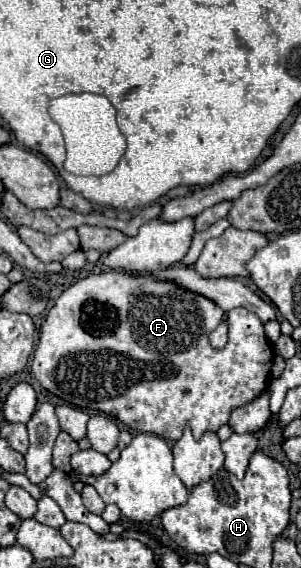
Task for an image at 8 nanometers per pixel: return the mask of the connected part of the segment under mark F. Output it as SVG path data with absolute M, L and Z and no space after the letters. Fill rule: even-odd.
M108 271L108 273L100 273L100 275L88 275L80 281L76 281L74 285L70 285L54 303L54 307L50 309L50 313L46 315L46 321L40 327L40 341L38 347L34 351L34 359L32 359L32 373L38 379L38 383L50 391L52 395L60 397L62 401L78 407L78 409L94 409L94 411L102 411L110 417L116 417L118 421L122 421L126 427L138 431L138 433L152 433L158 435L166 441L178 441L182 437L184 427L192 429L192 435L196 439L202 437L202 433L212 431L216 433L224 423L228 423L230 413L250 401L254 401L270 383L270 369L272 369L272 359L274 359L274 351L270 341L264 335L264 323L260 321L260 317L244 307L236 307L228 313L228 345L224 349L212 349L208 343L208 335L220 325L222 321L222 311L220 307L216 307L216 303L208 303L208 299L204 299L202 295L192 295L190 291L180 291L180 287L176 287L174 283L160 283L154 281L152 277L130 277L124 271Z

